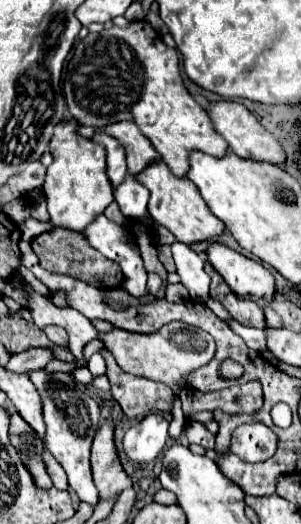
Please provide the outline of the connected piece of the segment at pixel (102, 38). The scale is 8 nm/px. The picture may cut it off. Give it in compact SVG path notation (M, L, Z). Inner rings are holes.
M132 21L128 27L110 27L102 33L88 33L82 41L76 43L70 61L66 65L64 75L64 97L68 111L80 125L108 125L122 119L136 121L138 129L144 137L150 139L162 161L172 169L174 175L184 177L188 173L188 153L198 149L208 155L224 155L228 151L228 143L214 131L204 109L194 101L188 89L182 83L178 55L174 49L168 49L160 35L150 27L148 21Z

